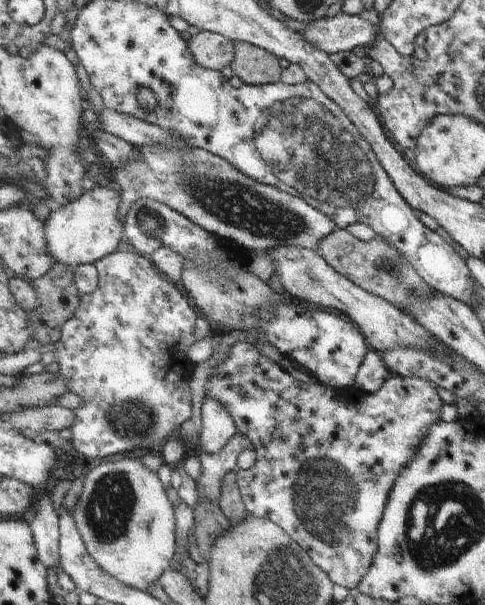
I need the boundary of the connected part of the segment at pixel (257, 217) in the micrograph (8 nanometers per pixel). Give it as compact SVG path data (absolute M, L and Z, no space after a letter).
M136 146L137 159L122 168L113 170L114 179L120 185L120 207L118 207L118 221L124 223L132 203L138 199L149 198L188 217L193 223L201 226L210 234L226 239L243 249L245 252L264 252L280 245L296 245L302 248L313 248L324 237L330 236L339 226L332 218L327 217L321 210L315 209L305 201L305 197L298 198L276 187L262 184L248 177L232 166L225 158L213 155L203 148L178 150L163 146Z

